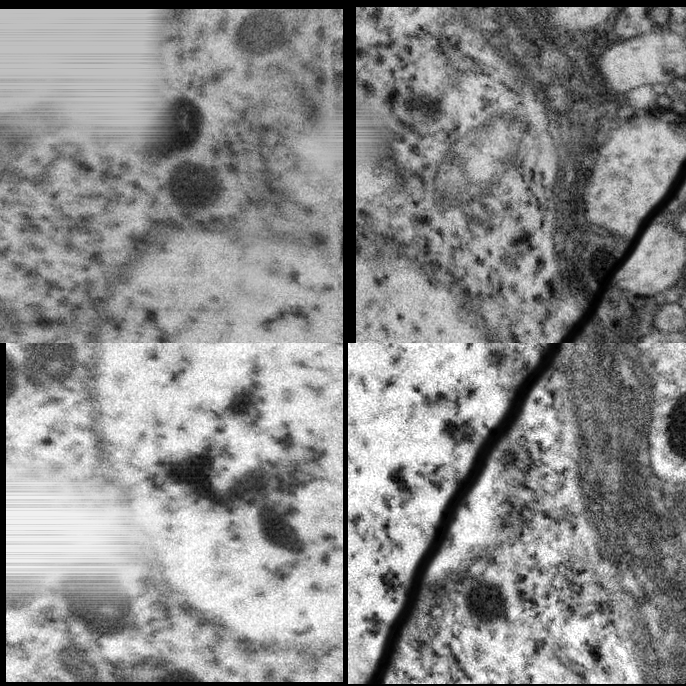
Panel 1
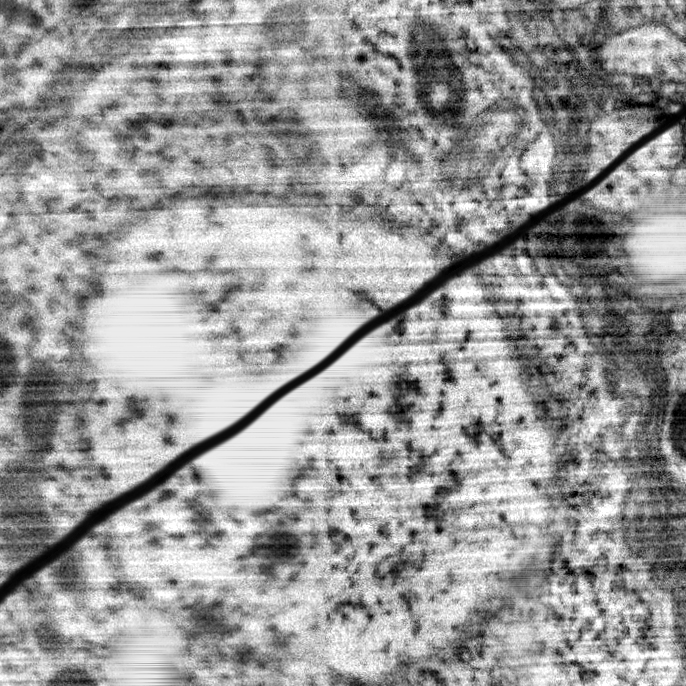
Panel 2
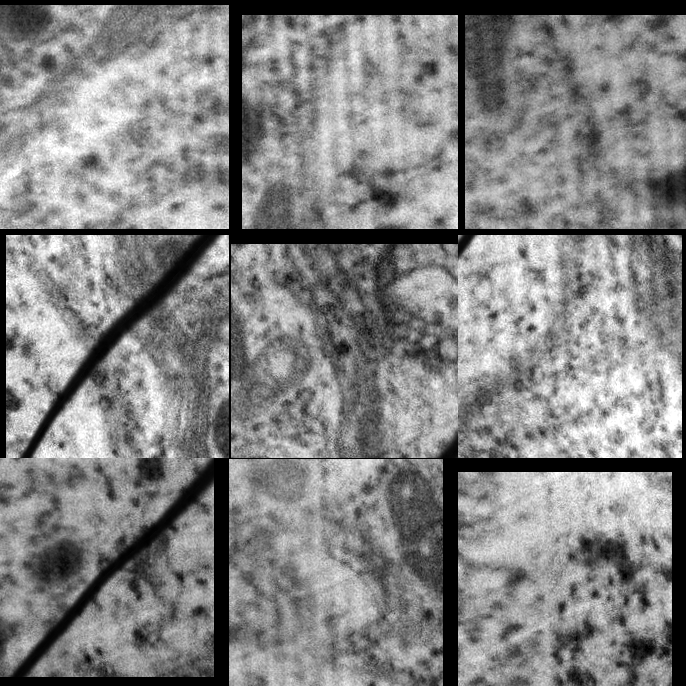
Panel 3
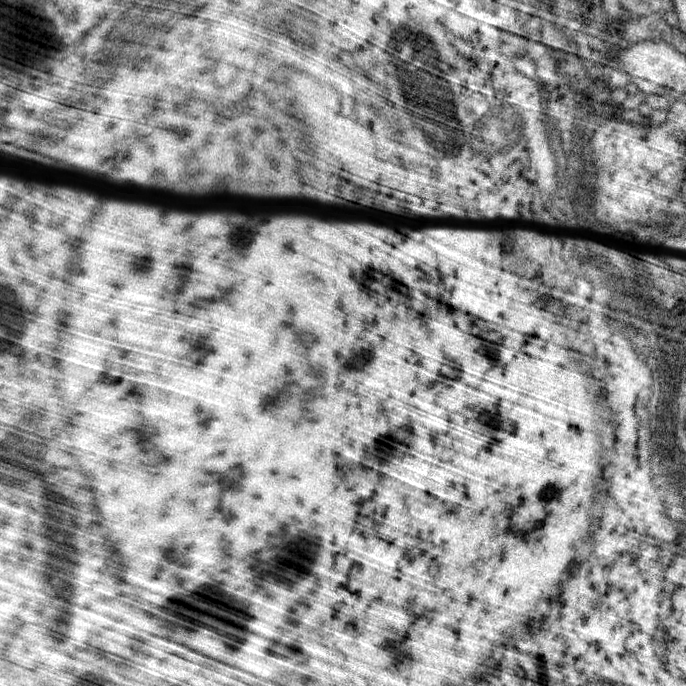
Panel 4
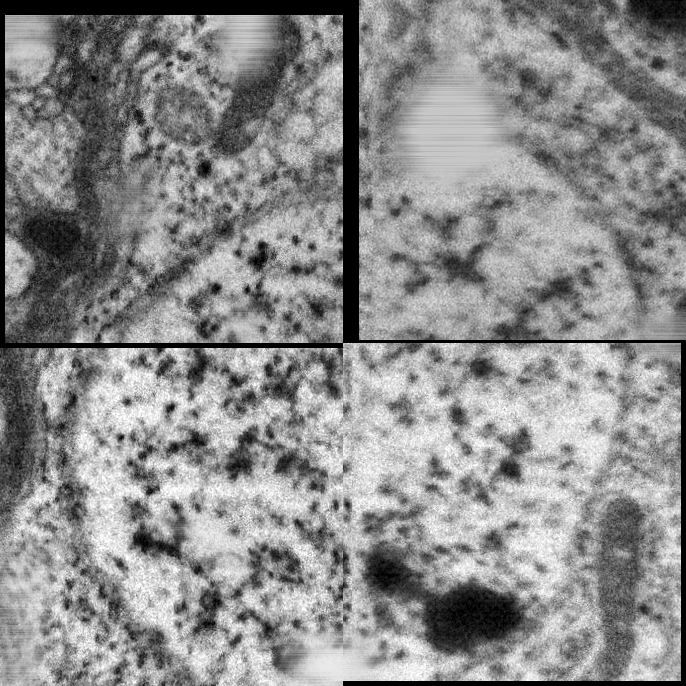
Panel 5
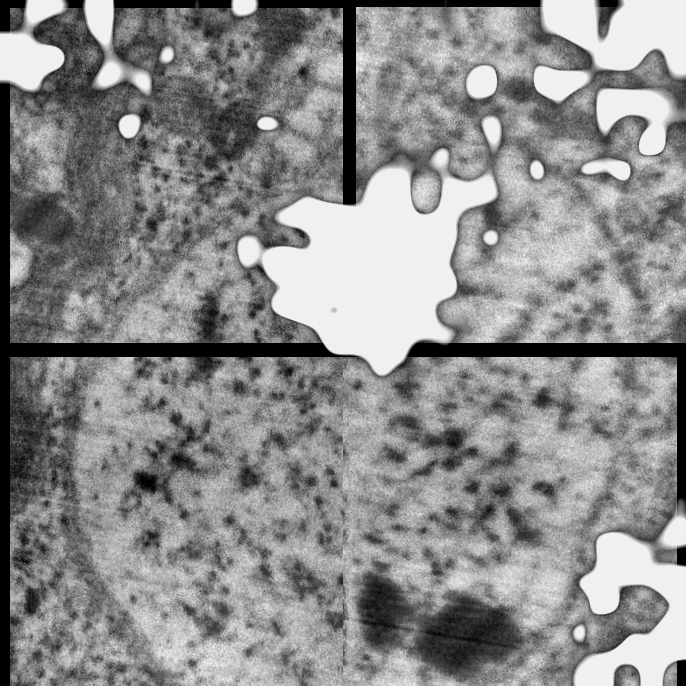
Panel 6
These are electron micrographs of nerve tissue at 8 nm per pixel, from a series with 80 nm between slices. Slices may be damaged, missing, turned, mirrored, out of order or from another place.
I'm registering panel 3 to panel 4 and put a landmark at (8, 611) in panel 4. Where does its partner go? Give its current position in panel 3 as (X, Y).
(477, 185)

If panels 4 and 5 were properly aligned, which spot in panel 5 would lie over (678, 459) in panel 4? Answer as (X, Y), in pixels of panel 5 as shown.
(9, 478)

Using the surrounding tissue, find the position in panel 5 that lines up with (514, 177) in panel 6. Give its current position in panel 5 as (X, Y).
(517, 168)

